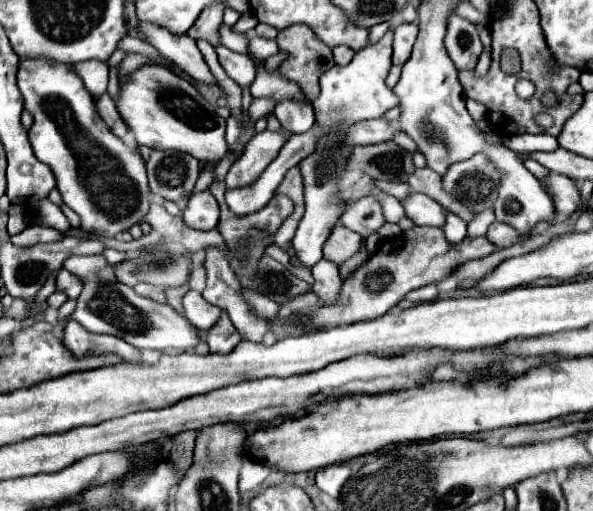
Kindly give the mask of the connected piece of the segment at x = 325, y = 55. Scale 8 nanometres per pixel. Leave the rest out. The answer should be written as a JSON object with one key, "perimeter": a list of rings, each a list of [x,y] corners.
{"perimeter":[[[294,25],[294,27],[288,27],[286,31],[280,31],[278,37],[276,37],[276,43],[278,43],[278,49],[286,53],[286,59],[278,67],[280,75],[284,79],[294,81],[296,85],[300,85],[302,93],[306,95],[306,99],[314,101],[320,95],[318,77],[335,65],[332,49],[322,45],[322,43],[318,43],[318,39],[314,39],[314,33],[306,25]]]}

